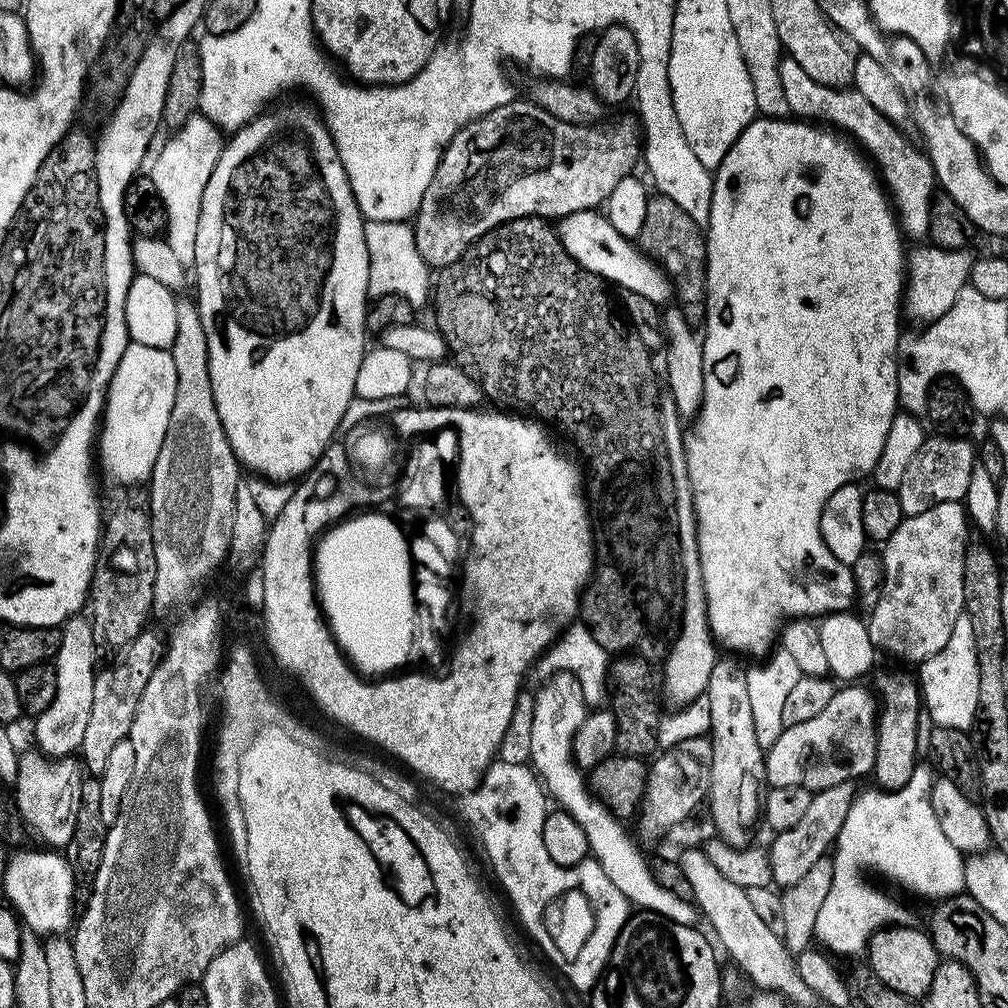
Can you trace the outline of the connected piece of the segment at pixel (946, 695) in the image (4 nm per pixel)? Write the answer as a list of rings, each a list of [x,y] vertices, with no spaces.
[[[960,615],[952,624],[950,642],[942,646],[938,654],[919,665],[918,685],[922,693],[922,704],[932,715],[932,724],[942,728],[971,729],[978,706],[978,654],[974,654],[974,634],[970,618]]]

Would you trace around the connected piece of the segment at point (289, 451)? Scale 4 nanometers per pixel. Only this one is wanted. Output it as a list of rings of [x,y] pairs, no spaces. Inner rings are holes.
[[[288,100],[285,104],[279,104],[269,107],[254,117],[249,124],[231,133],[214,166],[214,174],[210,174],[210,182],[206,182],[196,243],[200,289],[197,290],[196,296],[194,295],[194,303],[202,318],[202,330],[206,330],[210,386],[214,390],[218,418],[222,418],[226,438],[237,461],[249,473],[259,474],[277,482],[292,482],[308,473],[321,454],[328,449],[329,444],[333,443],[335,436],[332,435],[340,432],[342,414],[346,414],[350,402],[356,396],[358,366],[362,366],[366,351],[364,316],[370,303],[367,292],[370,254],[367,253],[364,233],[366,221],[360,215],[360,208],[346,178],[346,170],[338,158],[332,135],[328,133],[319,111],[311,103],[303,104],[300,100]]]

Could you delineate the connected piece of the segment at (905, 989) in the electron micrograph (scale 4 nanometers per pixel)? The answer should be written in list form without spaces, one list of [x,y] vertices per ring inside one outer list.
[[[908,926],[879,928],[868,943],[866,964],[875,976],[882,978],[882,982],[886,982],[886,986],[890,986],[890,990],[898,990],[898,994],[919,1001],[921,998],[927,997],[930,982],[934,982],[934,970],[939,966],[942,957],[937,952],[931,936],[923,927],[904,927]]]

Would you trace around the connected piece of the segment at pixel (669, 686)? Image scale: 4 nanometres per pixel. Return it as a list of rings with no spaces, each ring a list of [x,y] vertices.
[[[666,402],[666,404],[661,403],[659,405],[660,409],[660,425],[662,426],[662,438],[664,439],[664,448],[668,452],[668,461],[670,462],[670,474],[674,478],[674,490],[676,491],[676,529],[678,530],[678,542],[680,543],[680,561],[682,562],[682,574],[684,575],[684,609],[680,615],[680,626],[676,633],[676,638],[669,647],[668,655],[665,656],[662,667],[664,667],[664,692],[662,688],[663,697],[667,700],[670,699],[674,706],[685,706],[694,699],[705,695],[709,686],[710,673],[716,665],[718,659],[718,648],[715,641],[712,638],[712,631],[710,630],[710,622],[708,621],[708,607],[706,606],[706,590],[704,589],[704,583],[702,582],[702,562],[698,558],[698,534],[696,533],[696,511],[694,510],[694,502],[692,501],[692,487],[688,481],[688,467],[686,466],[686,458],[684,457],[684,437],[686,435],[685,429],[682,425],[682,419],[679,413],[676,411],[676,407],[672,402]]]

